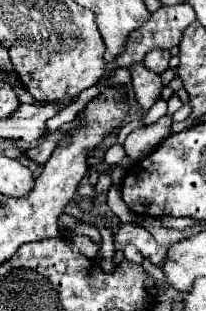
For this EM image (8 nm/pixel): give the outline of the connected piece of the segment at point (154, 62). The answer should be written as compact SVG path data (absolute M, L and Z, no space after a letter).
M166 50L148 52L148 58L144 58L144 66L156 74L162 74L168 68L168 62L170 62L170 52Z

